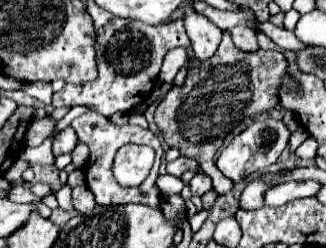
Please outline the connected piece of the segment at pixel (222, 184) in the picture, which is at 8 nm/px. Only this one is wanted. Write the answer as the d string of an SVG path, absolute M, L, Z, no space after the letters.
M224 32L218 52L208 62L200 62L200 66L196 64L196 68L188 70L184 86L174 86L164 96L154 118L166 144L178 148L182 156L196 160L200 170L212 178L214 190L228 194L234 184L216 168L214 154L226 134L244 118L272 110L278 104L280 84L296 86L292 78L286 76L286 58L280 52L242 52L234 46L228 32Z

